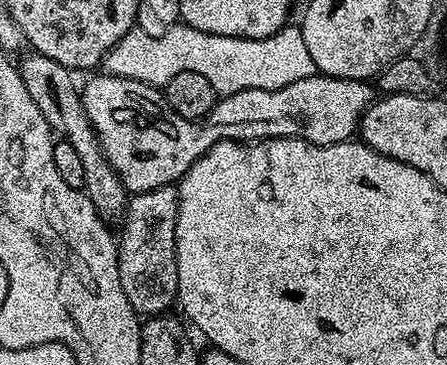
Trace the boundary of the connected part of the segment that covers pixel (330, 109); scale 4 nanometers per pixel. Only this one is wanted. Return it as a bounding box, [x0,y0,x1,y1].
[82,74,377,194]

